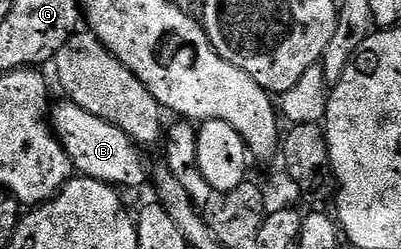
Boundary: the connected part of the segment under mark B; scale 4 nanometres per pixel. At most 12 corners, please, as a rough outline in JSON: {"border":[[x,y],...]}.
{"border":[[70,101],[51,111],[78,176],[141,187],[146,152]]}

